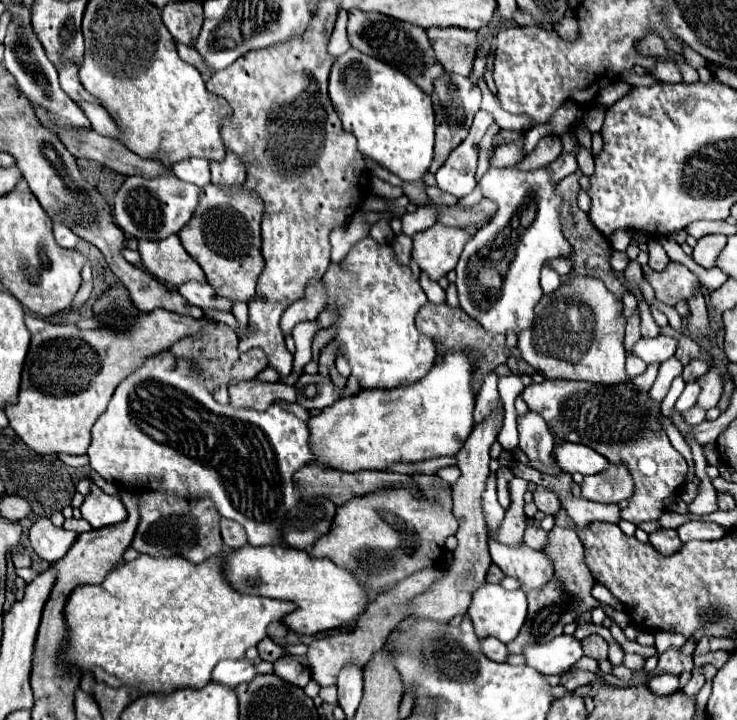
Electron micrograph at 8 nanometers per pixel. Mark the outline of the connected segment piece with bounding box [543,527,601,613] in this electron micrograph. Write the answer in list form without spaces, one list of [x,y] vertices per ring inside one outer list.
[[[553,527],[547,533],[547,545],[543,551],[549,555],[549,559],[553,559],[555,579],[561,579],[565,591],[569,591],[569,595],[581,603],[583,613],[601,605],[591,597],[591,587],[595,583],[587,565],[583,563],[583,545],[573,529]]]

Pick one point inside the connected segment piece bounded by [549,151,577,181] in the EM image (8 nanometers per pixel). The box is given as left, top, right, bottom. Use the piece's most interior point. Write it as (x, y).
(565, 165)

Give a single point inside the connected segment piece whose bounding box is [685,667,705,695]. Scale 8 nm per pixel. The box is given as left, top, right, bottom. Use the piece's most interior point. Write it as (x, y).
(697, 680)

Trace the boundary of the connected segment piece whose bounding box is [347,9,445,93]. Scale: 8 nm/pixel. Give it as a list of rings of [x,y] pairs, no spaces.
[[[359,9],[349,11],[349,23],[347,23],[347,35],[353,45],[353,49],[377,57],[391,67],[403,71],[411,81],[415,81],[425,93],[433,93],[433,83],[441,75],[445,75],[445,69],[437,63],[435,51],[427,39],[427,33],[423,27],[397,21],[393,17],[385,17],[381,13],[363,13]]]

